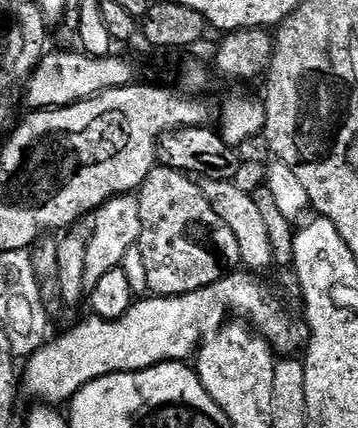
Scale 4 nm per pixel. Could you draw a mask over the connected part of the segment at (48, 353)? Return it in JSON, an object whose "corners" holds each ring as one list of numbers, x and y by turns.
{"corners":[[235,271,200,291,192,291,179,297,146,295,135,300,130,310,120,319,106,321,103,317,87,316,87,321,80,322,75,329,60,334,56,339,54,337,47,340,45,345,28,358,24,365,25,392,27,389,32,396,39,397,39,402,58,407,61,406,61,401,69,402,85,385,101,377,113,373,135,373,141,369,151,369,153,365,163,365,165,361,189,362,197,354,207,334,219,323,225,322,228,315,248,319,249,324,261,333,279,354,290,355,294,353,293,349,301,350,304,345,303,322,286,317,285,311,278,306,277,299,270,294,269,287,261,285,254,277,257,276,250,271]]}

